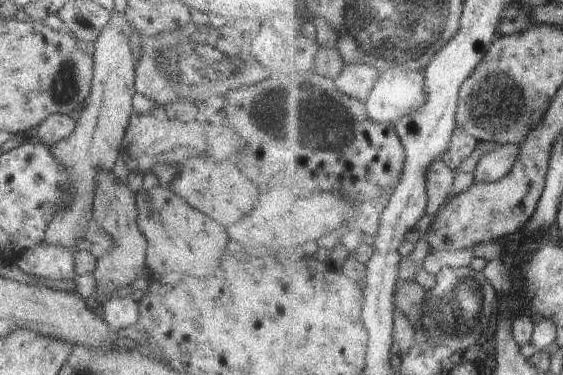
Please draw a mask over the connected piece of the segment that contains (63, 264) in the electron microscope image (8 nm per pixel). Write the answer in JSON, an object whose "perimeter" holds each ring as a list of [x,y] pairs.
{"perimeter":[[[43,240],[35,248],[26,250],[16,262],[24,274],[60,281],[76,278],[73,254]]]}

